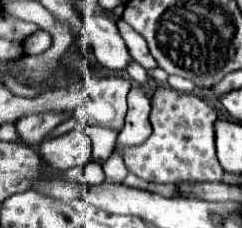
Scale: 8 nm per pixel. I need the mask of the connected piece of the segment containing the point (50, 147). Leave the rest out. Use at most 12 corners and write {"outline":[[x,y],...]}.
{"outline":[[84,127],[42,141],[40,155],[66,171],[90,161]]}

